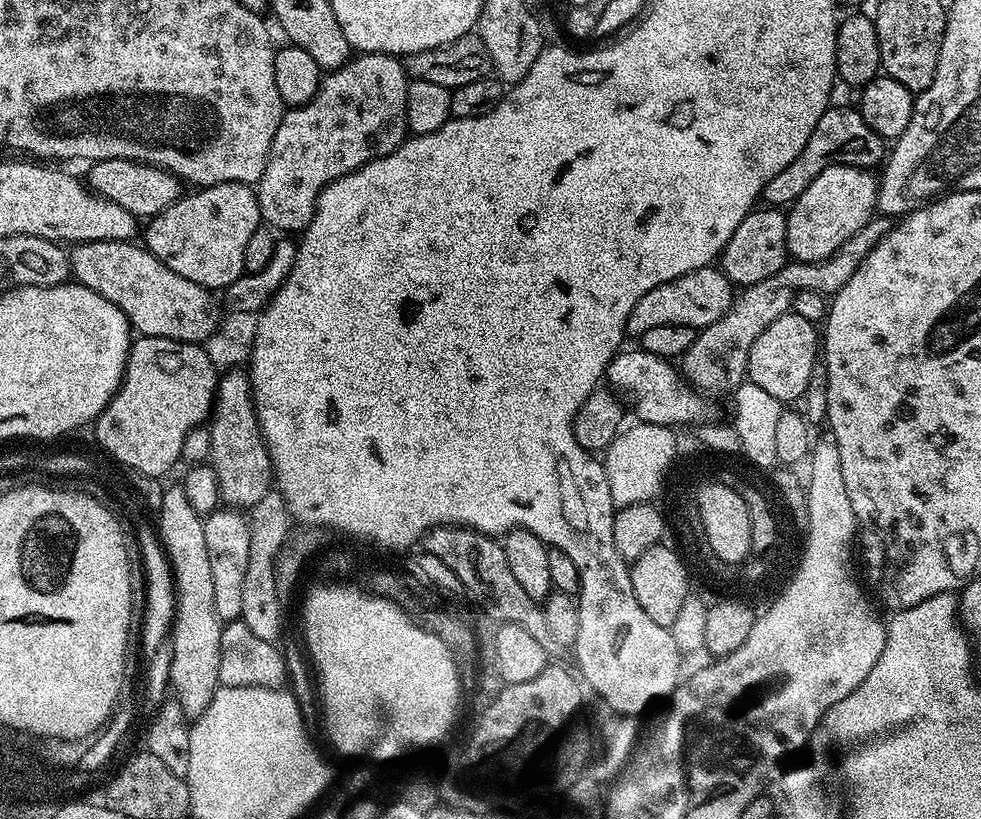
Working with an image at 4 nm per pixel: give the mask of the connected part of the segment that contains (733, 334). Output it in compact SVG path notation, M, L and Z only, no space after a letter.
M883 214L873 215L872 220L866 222L862 230L858 230L858 234L850 234L850 238L846 238L846 242L842 242L842 246L838 246L838 250L834 250L834 254L830 254L825 260L816 260L813 264L789 262L782 270L778 270L778 274L743 289L733 299L726 314L722 314L718 322L699 329L690 350L686 350L684 355L679 357L678 368L684 379L704 394L731 393L746 380L750 346L754 344L758 334L762 334L762 330L770 326L770 322L774 322L789 311L791 304L788 303L792 300L792 292L835 294L838 290L842 290L842 286L850 282L854 270L862 266L866 254L870 254L870 250L874 250L874 246L882 242L882 238L892 228L893 223L893 217Z

